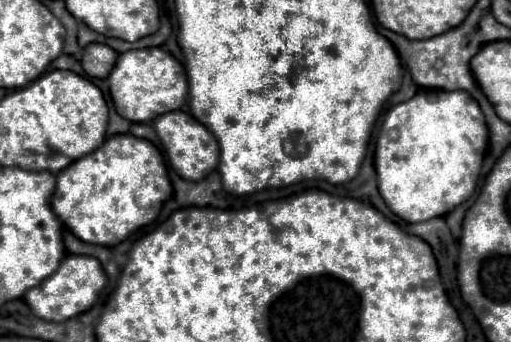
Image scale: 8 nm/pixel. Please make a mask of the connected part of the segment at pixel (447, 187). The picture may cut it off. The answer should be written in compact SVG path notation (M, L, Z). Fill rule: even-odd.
M428 89L392 107L376 141L378 189L400 219L420 223L450 213L476 189L488 127L478 101L466 91Z

